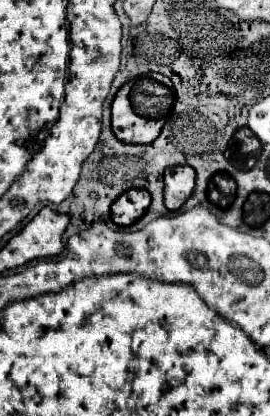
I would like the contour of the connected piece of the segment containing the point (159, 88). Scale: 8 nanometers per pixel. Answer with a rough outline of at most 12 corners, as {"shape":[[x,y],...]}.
{"shape":[[142,75],[120,87],[112,131],[152,143],[174,107],[174,91]]}

